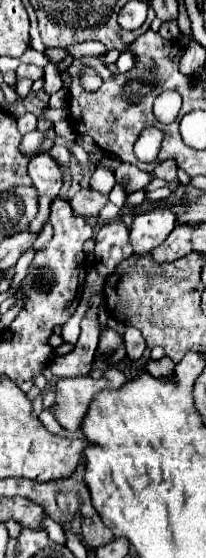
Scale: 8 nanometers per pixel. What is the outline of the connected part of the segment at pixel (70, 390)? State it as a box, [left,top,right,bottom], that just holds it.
[52,366,128,438]

